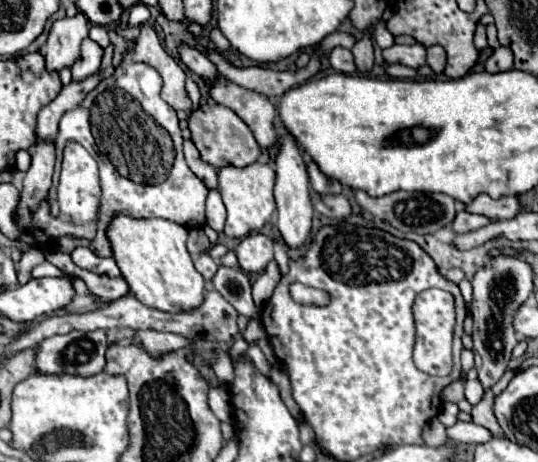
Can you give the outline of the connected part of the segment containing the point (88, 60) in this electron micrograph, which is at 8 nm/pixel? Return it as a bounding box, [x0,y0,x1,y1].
[71,38,103,82]

